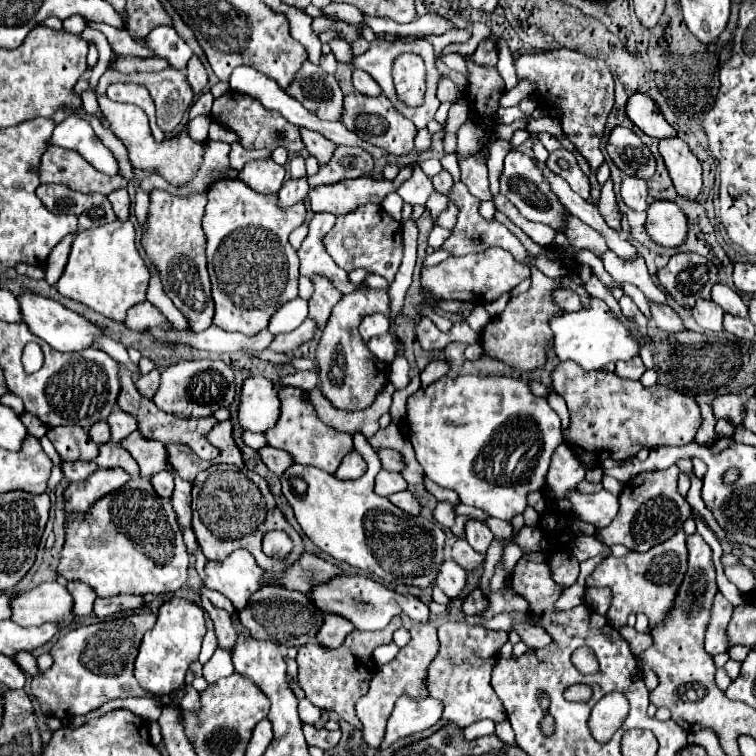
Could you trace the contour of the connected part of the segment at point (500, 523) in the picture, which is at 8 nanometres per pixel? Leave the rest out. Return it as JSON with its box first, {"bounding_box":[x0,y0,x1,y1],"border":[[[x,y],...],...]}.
{"bounding_box":[486,518,512,538],"border":[[[488,518],[486,524],[488,524],[488,528],[492,530],[492,534],[496,538],[508,538],[508,536],[512,536],[512,524],[510,522],[504,522],[504,520],[498,520],[498,518]]]}

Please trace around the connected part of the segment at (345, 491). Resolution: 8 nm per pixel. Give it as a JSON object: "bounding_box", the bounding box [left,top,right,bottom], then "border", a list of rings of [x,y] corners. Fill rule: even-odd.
{"bounding_box":[280,432,444,588],"border":[[[362,432],[354,434],[353,445],[354,449],[368,462],[366,474],[358,480],[350,480],[346,484],[344,480],[338,480],[334,474],[328,474],[328,472],[318,470],[314,466],[302,466],[302,464],[290,466],[290,470],[286,470],[286,474],[280,476],[282,494],[286,496],[288,504],[292,506],[294,516],[296,516],[298,524],[302,526],[302,532],[322,552],[330,554],[336,560],[348,562],[350,566],[356,566],[364,572],[376,574],[378,578],[382,578],[388,584],[420,586],[420,588],[434,584],[436,572],[444,560],[444,532],[442,532],[442,528],[434,520],[430,520],[426,516],[410,516],[410,514],[398,510],[398,506],[394,506],[388,498],[374,494],[374,478],[376,478],[378,470],[382,468],[380,460]]]}

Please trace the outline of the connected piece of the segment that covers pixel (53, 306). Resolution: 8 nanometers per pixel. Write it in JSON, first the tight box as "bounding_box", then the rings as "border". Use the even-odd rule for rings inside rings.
{"bounding_box":[18,292,102,352],"border":[[[24,292],[24,294],[18,296],[18,304],[20,304],[20,312],[22,312],[22,322],[30,328],[32,334],[46,340],[54,350],[78,352],[78,350],[92,346],[92,340],[102,336],[102,332],[96,326],[92,326],[84,316],[64,308],[56,300],[50,300],[50,298],[32,294],[32,292]]]}

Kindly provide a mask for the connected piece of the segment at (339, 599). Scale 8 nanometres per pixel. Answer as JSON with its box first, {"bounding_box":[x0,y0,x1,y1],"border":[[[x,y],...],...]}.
{"bounding_box":[308,576,428,630],"border":[[[338,576],[334,580],[330,580],[328,584],[316,586],[312,590],[312,594],[308,594],[314,604],[324,612],[324,614],[342,614],[344,618],[348,618],[350,622],[354,622],[354,626],[358,630],[382,630],[394,616],[406,614],[416,622],[426,622],[428,620],[428,606],[412,596],[412,594],[402,594],[396,590],[386,588],[384,584],[368,578],[368,576]]]}

